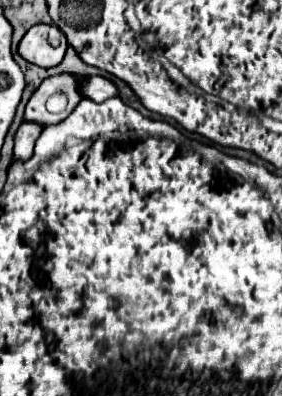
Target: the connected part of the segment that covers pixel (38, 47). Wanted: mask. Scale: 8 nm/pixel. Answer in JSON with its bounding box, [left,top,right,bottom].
[19,25,67,67]

